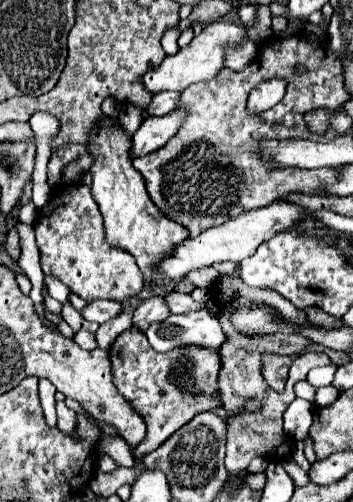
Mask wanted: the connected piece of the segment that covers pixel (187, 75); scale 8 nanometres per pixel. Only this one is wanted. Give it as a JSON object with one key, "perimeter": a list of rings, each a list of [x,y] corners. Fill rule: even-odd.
{"perimeter":[[[211,22],[207,24],[193,40],[189,46],[179,48],[177,54],[173,56],[165,56],[163,62],[151,70],[143,74],[143,86],[145,90],[149,90],[151,94],[159,94],[165,90],[175,90],[181,92],[187,86],[201,82],[201,80],[211,80],[211,76],[217,76],[217,72],[223,68],[221,64],[221,52],[225,50],[225,44],[239,44],[243,38],[247,36],[243,26],[231,24],[231,22]]]}

